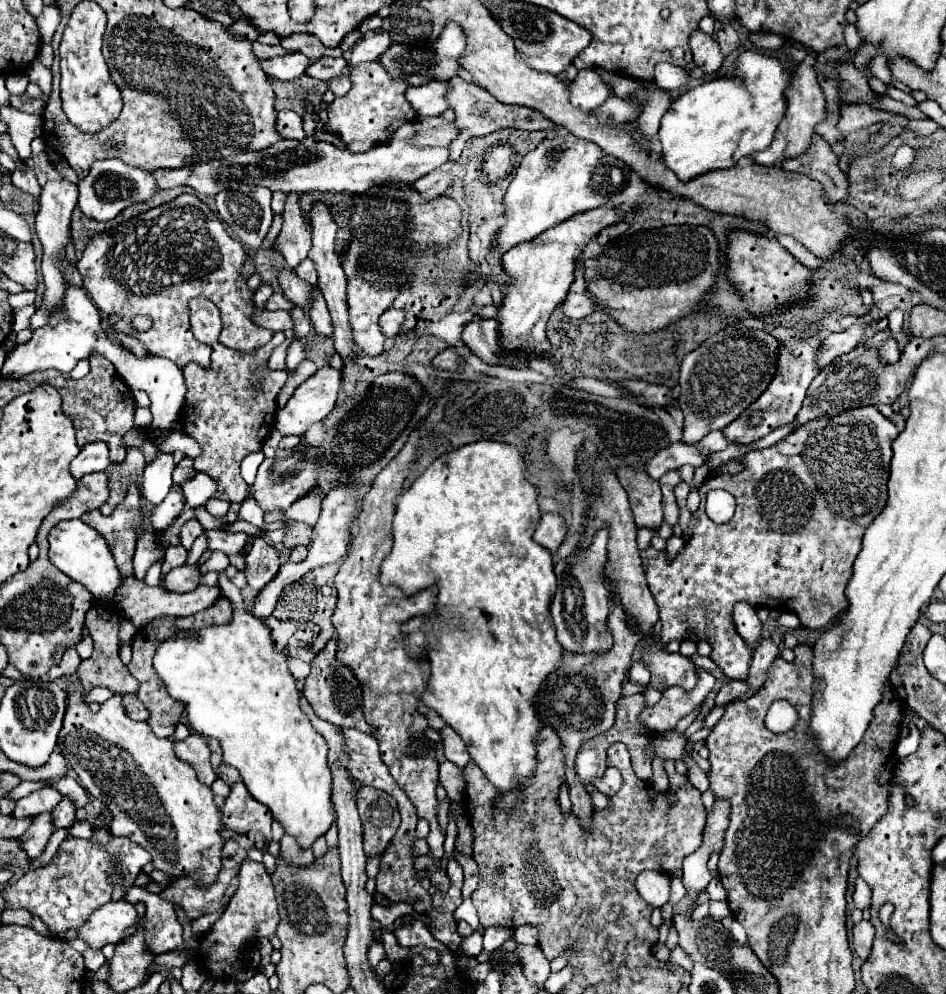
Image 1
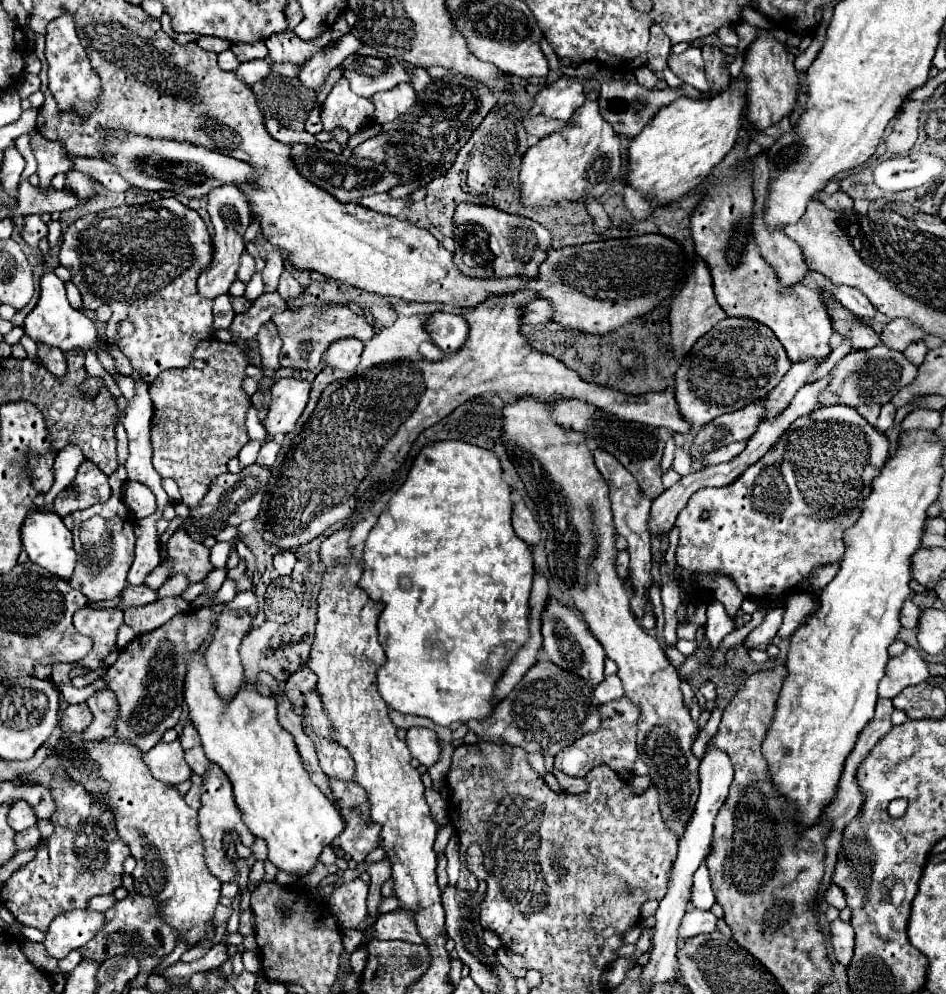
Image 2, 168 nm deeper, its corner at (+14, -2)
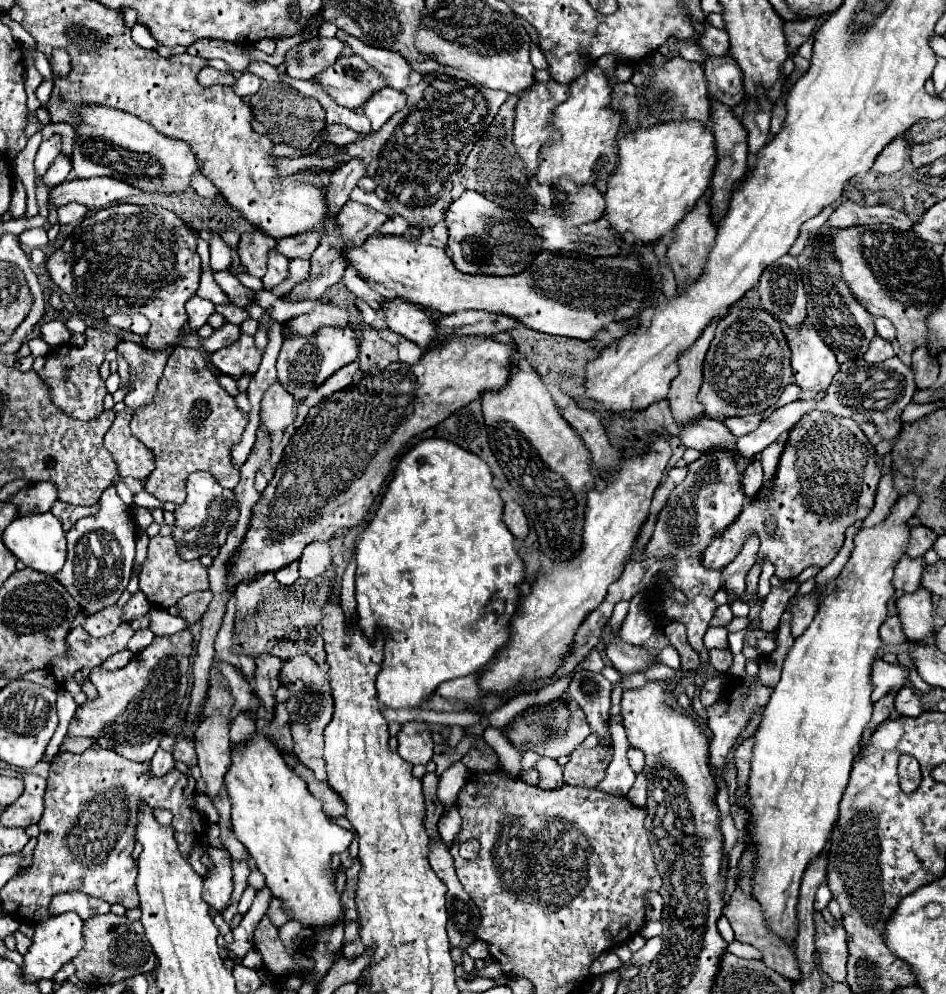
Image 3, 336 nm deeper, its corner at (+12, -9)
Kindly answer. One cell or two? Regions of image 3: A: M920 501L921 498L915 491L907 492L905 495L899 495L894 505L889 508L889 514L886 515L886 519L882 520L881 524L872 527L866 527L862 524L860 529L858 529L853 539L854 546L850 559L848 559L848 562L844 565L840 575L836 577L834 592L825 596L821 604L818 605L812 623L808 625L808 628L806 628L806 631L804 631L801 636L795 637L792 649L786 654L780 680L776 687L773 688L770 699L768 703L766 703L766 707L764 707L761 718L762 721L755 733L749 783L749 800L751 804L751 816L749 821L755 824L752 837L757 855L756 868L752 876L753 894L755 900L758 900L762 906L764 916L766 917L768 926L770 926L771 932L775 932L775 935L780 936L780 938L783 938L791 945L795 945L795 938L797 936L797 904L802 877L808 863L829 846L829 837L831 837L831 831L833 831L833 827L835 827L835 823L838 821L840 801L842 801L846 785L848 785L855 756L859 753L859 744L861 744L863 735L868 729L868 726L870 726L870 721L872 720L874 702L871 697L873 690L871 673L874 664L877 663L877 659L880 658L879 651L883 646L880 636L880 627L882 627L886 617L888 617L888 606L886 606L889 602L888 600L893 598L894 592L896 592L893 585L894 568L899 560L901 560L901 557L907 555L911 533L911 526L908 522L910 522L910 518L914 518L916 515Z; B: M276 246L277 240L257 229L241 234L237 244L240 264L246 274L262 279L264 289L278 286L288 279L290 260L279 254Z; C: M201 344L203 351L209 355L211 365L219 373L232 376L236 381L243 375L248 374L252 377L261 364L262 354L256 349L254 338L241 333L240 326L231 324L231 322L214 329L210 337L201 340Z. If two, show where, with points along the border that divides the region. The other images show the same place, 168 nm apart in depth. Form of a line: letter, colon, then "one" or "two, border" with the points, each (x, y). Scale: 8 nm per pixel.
A: one
B: two, border (275, 249), (267, 256), (266, 270), (262, 278)
C: two, border (241, 333), (233, 343), (220, 347), (209, 355)

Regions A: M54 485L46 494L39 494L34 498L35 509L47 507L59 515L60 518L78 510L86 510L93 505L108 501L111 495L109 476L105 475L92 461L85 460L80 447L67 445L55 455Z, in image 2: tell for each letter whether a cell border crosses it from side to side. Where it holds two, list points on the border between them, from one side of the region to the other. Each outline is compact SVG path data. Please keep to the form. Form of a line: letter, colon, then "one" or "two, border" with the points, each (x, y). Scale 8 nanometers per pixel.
A: two, border (84, 459), (77, 467), (71, 483), (53, 499), (49, 506), (50, 508)

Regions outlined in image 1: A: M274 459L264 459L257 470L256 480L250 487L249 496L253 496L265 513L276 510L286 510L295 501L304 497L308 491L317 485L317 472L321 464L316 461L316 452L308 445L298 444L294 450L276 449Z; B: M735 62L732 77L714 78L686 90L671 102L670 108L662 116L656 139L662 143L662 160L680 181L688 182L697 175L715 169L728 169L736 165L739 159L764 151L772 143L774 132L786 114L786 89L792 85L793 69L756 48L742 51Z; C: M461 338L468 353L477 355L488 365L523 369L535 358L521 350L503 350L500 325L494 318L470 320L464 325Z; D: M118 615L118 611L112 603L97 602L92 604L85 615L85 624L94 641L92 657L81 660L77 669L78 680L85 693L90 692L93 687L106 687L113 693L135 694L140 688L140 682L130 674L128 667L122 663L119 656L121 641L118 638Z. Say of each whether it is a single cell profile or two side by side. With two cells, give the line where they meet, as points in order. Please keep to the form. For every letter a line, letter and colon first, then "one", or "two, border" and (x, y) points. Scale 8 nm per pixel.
A: one
B: one
C: one
D: one

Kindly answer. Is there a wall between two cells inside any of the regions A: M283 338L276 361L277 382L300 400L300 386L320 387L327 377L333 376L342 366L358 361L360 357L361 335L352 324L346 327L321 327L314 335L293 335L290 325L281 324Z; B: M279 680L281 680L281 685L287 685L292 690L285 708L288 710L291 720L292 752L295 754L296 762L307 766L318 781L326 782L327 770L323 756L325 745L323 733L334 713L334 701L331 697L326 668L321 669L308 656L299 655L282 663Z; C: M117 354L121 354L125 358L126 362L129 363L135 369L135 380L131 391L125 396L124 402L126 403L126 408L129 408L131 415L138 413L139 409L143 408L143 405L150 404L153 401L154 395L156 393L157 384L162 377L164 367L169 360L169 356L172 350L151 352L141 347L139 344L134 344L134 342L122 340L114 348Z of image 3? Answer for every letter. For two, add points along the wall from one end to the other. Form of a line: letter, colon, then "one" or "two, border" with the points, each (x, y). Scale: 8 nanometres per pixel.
A: one
B: one
C: one

